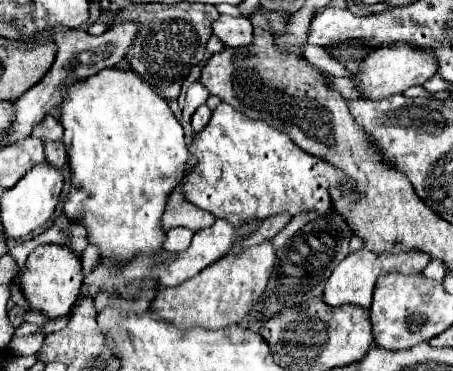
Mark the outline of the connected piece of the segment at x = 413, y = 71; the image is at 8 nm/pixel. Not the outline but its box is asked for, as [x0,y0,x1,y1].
[353,44,437,100]

